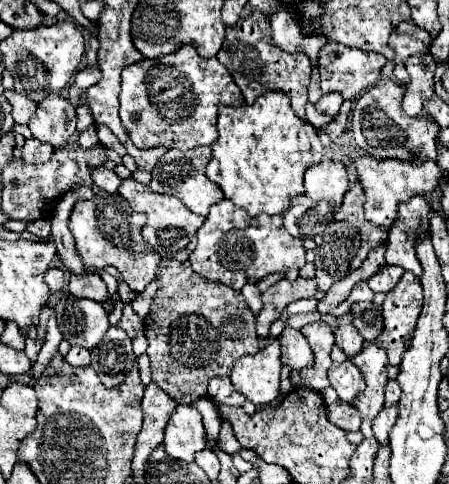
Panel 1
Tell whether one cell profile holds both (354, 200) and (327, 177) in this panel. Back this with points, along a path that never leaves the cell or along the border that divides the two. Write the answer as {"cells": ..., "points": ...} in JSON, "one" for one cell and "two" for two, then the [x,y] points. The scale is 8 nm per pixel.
{"cells":"two","points":[[314,239],[318,234],[322,234],[325,227],[340,211],[344,196],[348,193],[349,187],[352,184]]}

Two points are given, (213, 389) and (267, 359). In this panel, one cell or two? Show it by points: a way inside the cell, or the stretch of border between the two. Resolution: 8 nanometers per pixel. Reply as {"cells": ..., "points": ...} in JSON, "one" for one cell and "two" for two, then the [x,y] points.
{"cells":"two","points":[[229,376],[230,380],[232,381],[232,384],[236,387],[236,390],[244,394],[244,396],[247,399]]}

